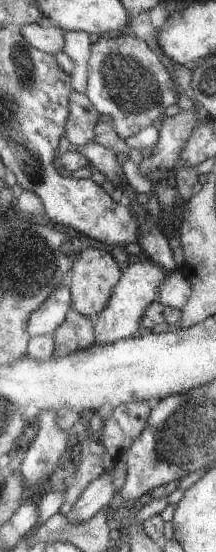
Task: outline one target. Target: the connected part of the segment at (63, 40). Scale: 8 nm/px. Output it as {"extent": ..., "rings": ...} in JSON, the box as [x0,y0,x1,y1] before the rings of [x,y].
{"extent":[22,23,68,55],"rings":[[[32,23],[23,27],[22,32],[34,47],[53,55],[64,51],[67,45],[68,31],[58,25]]]}

